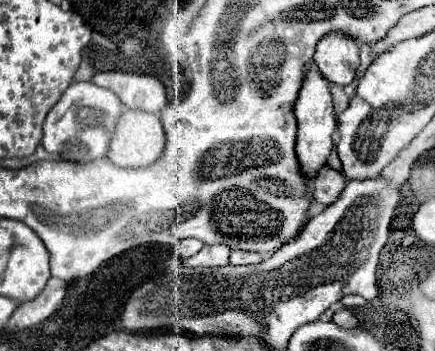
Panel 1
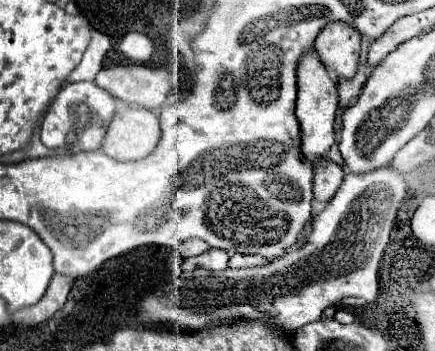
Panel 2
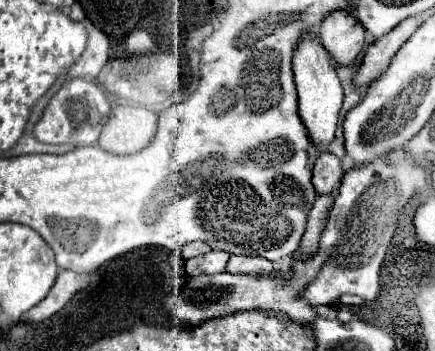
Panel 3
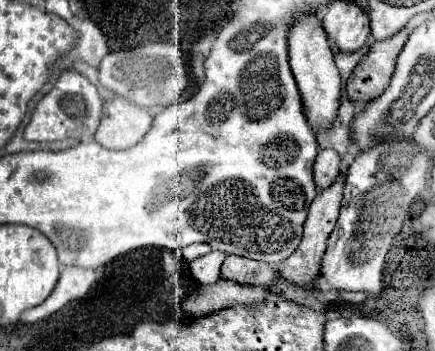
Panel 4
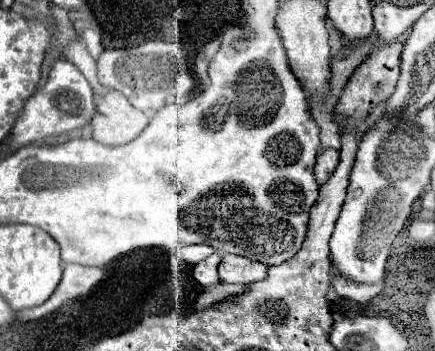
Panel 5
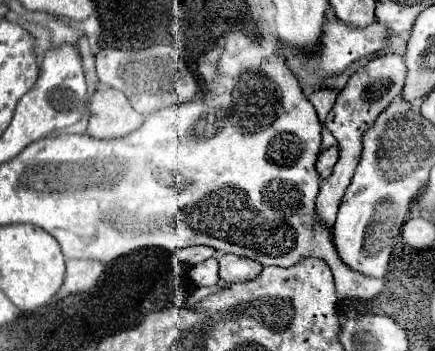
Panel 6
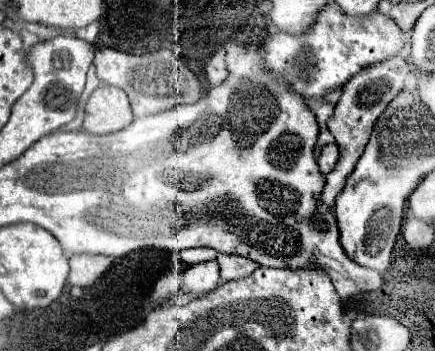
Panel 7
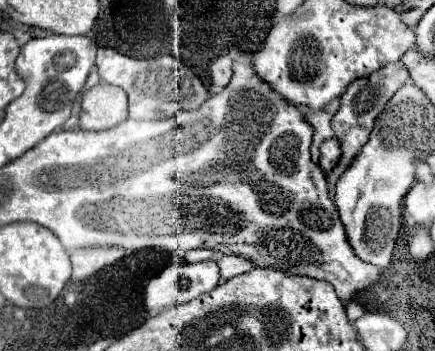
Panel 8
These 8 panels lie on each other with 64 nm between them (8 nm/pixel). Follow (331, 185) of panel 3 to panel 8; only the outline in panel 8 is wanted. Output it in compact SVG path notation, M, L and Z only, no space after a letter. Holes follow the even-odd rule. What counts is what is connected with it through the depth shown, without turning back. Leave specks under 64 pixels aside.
M336 138L324 140L322 146L320 146L320 168L326 170L326 172L330 172L340 162L340 156L342 156L340 142Z

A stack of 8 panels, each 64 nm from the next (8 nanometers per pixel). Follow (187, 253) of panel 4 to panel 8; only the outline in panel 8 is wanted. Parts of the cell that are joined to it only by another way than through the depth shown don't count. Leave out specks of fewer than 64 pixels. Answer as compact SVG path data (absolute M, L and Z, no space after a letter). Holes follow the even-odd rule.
M190 250L184 258L186 258L186 262L202 262L202 260L214 260L214 262L218 262L220 256L222 254L214 252L214 250Z

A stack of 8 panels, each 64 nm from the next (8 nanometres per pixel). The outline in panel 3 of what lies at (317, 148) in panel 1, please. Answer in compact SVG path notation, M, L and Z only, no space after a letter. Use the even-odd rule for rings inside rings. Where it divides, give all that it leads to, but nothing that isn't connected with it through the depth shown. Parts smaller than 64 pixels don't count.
M304 34L302 40L298 40L294 58L292 58L292 70L294 70L296 88L298 88L300 118L306 126L312 142L326 146L334 140L338 112L340 112L342 100L344 100L344 90L342 90L340 78L336 74L336 68L332 66L332 58L324 52L324 48L320 48L320 40L316 40L316 36Z

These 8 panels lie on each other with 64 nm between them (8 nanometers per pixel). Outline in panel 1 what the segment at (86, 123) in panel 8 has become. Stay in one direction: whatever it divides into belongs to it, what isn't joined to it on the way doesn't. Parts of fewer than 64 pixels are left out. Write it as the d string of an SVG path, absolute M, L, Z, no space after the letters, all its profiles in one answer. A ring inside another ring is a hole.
M126 110L116 122L108 158L116 166L140 168L156 162L164 150L166 134L158 114Z

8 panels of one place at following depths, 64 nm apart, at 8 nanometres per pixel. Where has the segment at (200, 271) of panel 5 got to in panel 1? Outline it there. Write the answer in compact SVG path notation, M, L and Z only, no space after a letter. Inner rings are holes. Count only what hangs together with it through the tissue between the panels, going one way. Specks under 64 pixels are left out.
M204 246L198 254L190 256L188 260L184 260L184 266L206 266L206 268L216 268L216 266L226 266L228 264L228 256L230 250L228 246Z

